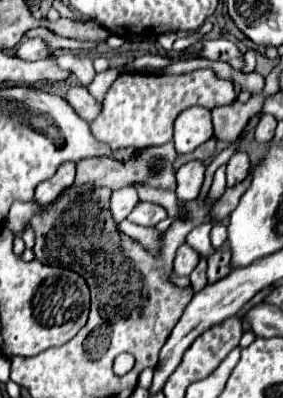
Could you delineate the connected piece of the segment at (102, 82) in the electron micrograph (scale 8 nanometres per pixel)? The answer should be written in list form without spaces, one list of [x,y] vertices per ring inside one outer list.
[[[124,66],[123,68],[109,68],[108,70],[96,74],[92,83],[88,86],[88,91],[99,104],[102,104],[106,92],[109,90],[110,86],[117,79],[117,77],[124,72],[129,72],[130,70]]]

